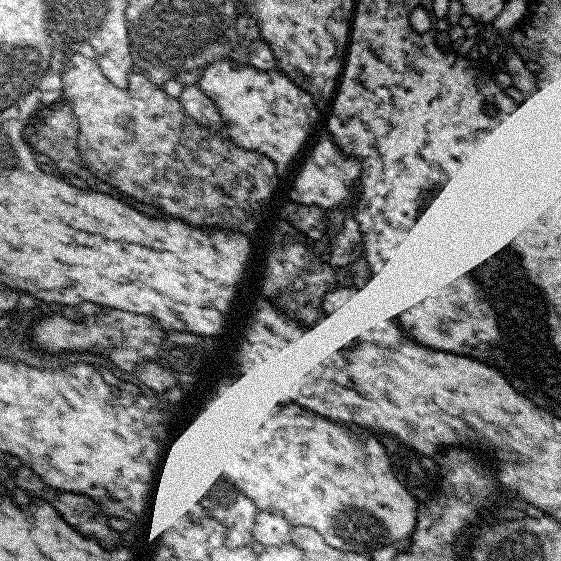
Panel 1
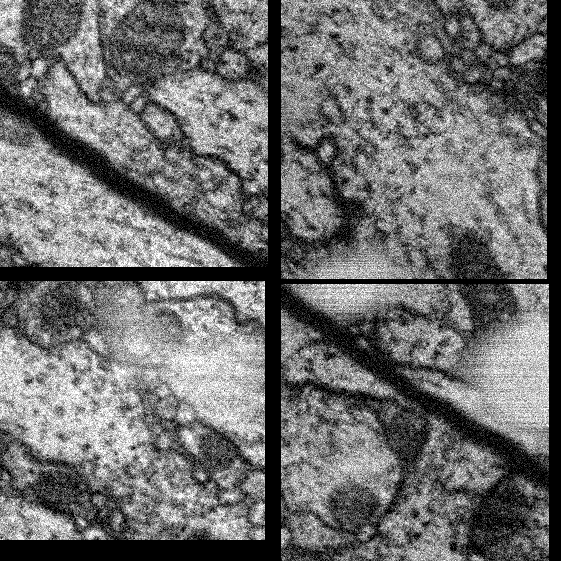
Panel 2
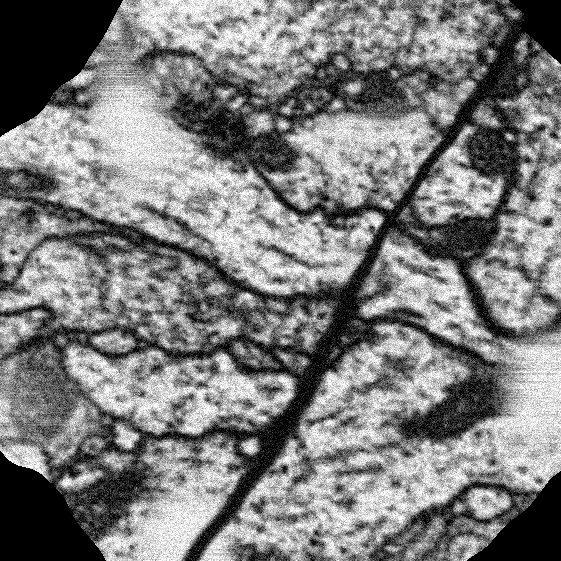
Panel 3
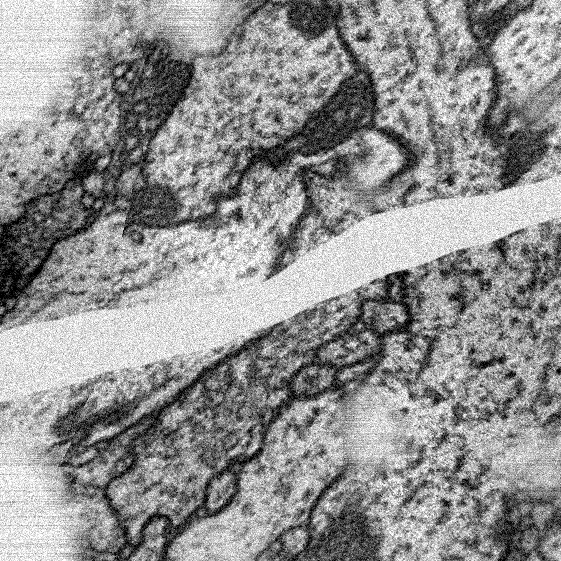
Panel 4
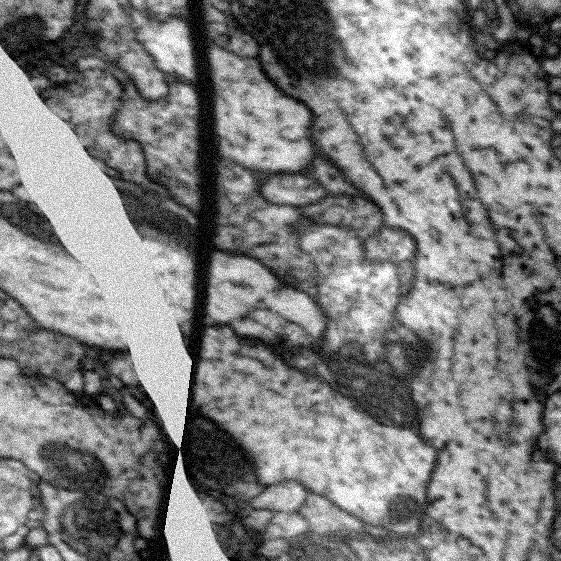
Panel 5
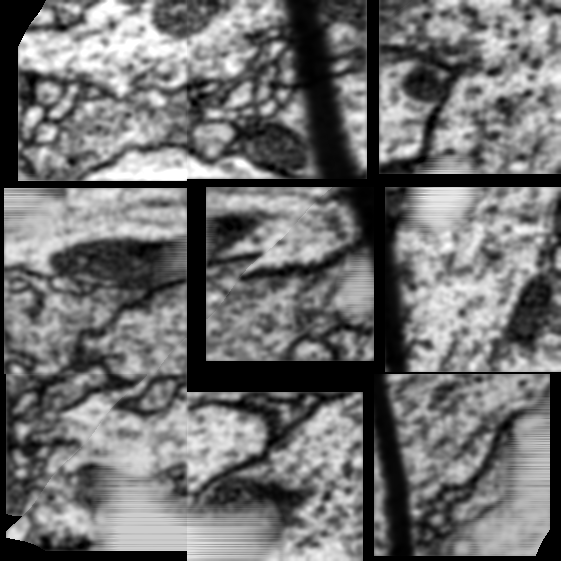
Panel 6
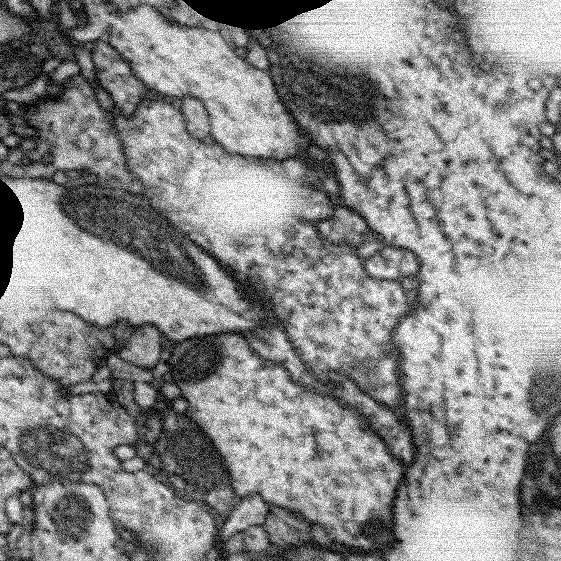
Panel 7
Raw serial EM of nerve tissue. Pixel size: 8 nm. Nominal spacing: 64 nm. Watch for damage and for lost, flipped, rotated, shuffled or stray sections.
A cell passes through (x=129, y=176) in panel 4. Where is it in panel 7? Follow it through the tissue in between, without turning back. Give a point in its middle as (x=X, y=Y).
(x=144, y=349)

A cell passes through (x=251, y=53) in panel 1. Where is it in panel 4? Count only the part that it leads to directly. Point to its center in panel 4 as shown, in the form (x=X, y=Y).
(x=295, y=540)

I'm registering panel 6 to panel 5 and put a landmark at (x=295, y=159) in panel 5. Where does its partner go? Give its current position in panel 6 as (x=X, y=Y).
(x=273, y=413)

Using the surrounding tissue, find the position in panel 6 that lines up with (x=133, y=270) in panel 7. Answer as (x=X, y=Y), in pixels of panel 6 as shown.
(x=172, y=221)

